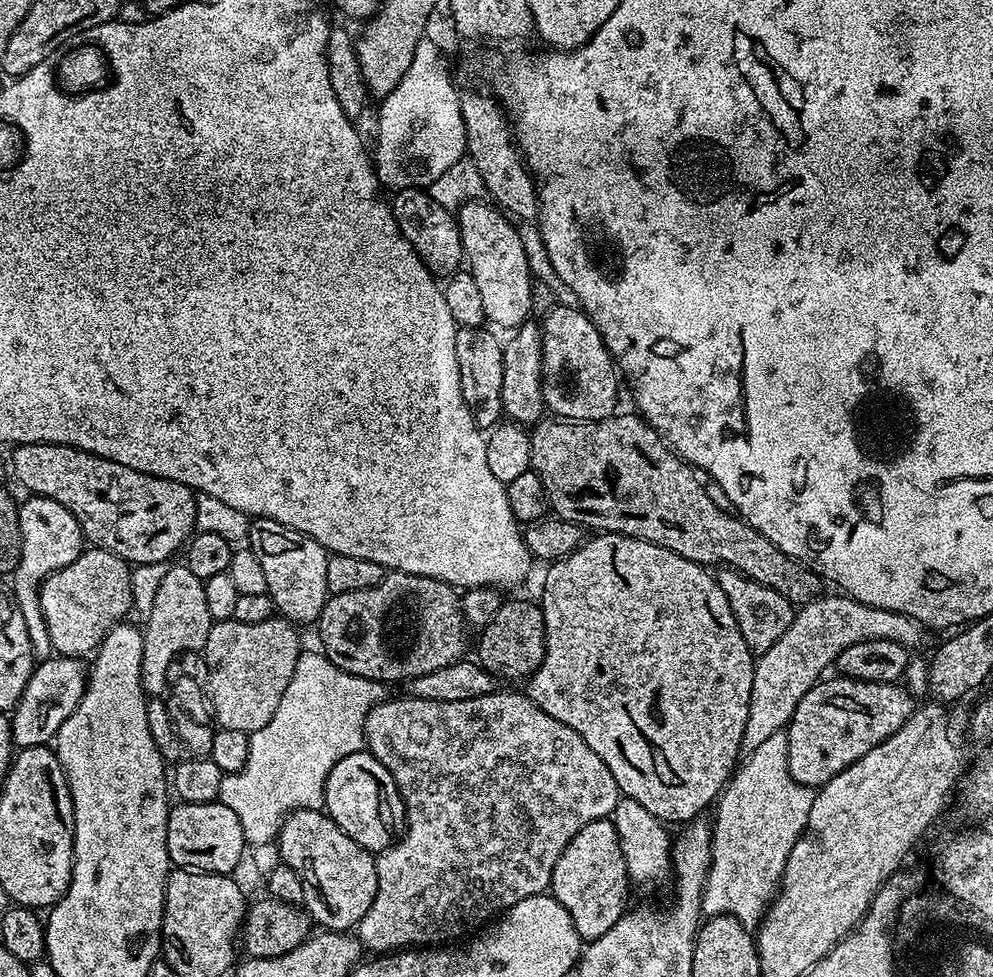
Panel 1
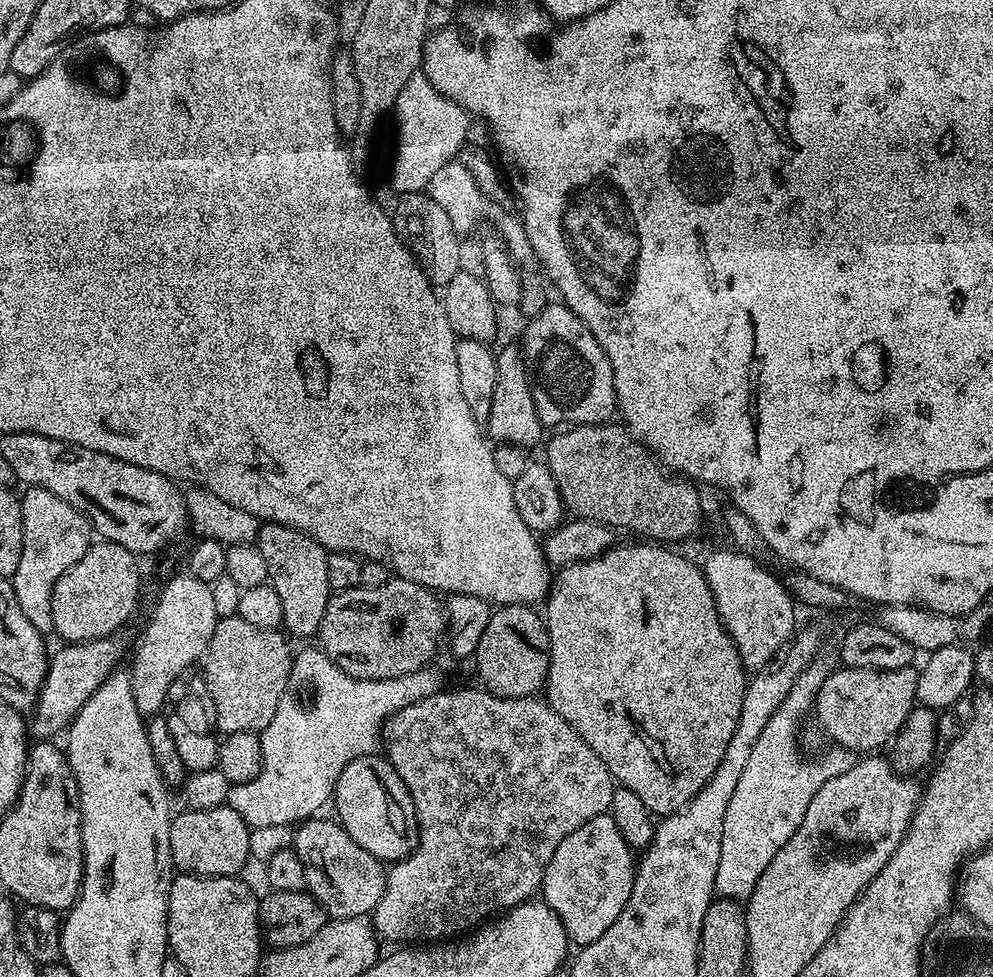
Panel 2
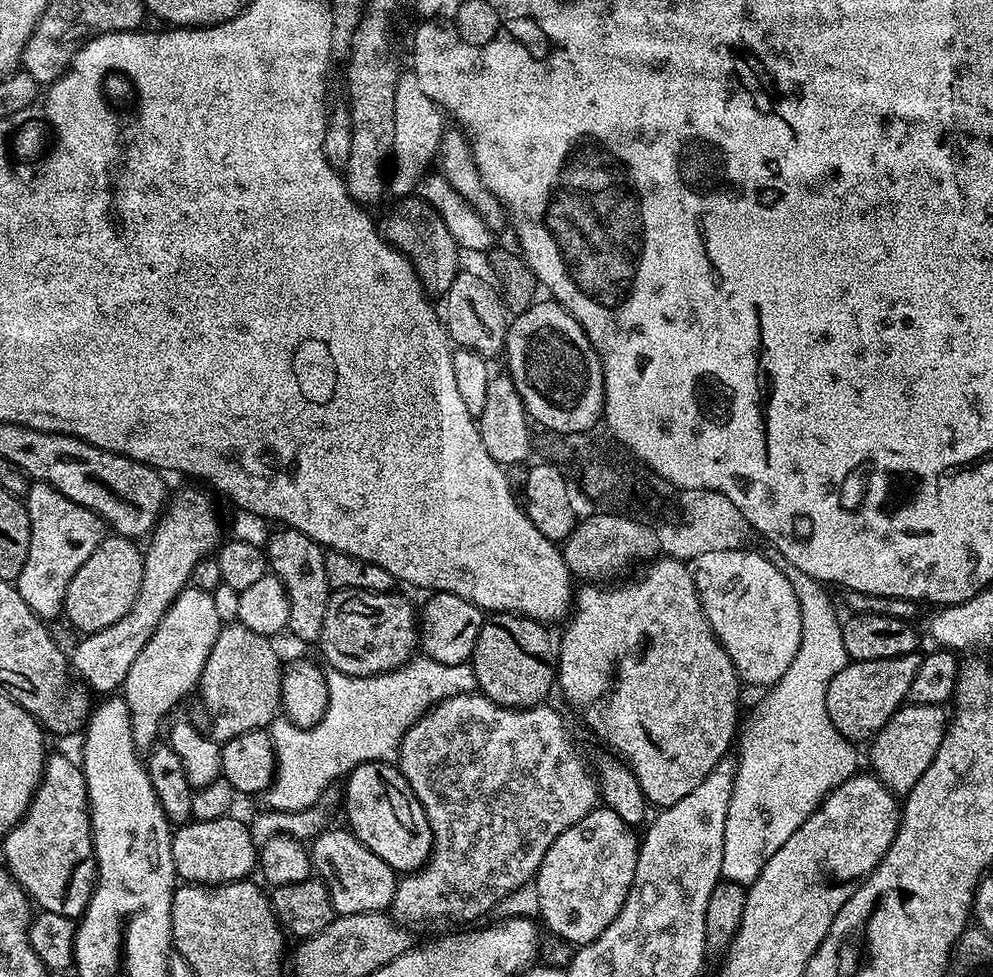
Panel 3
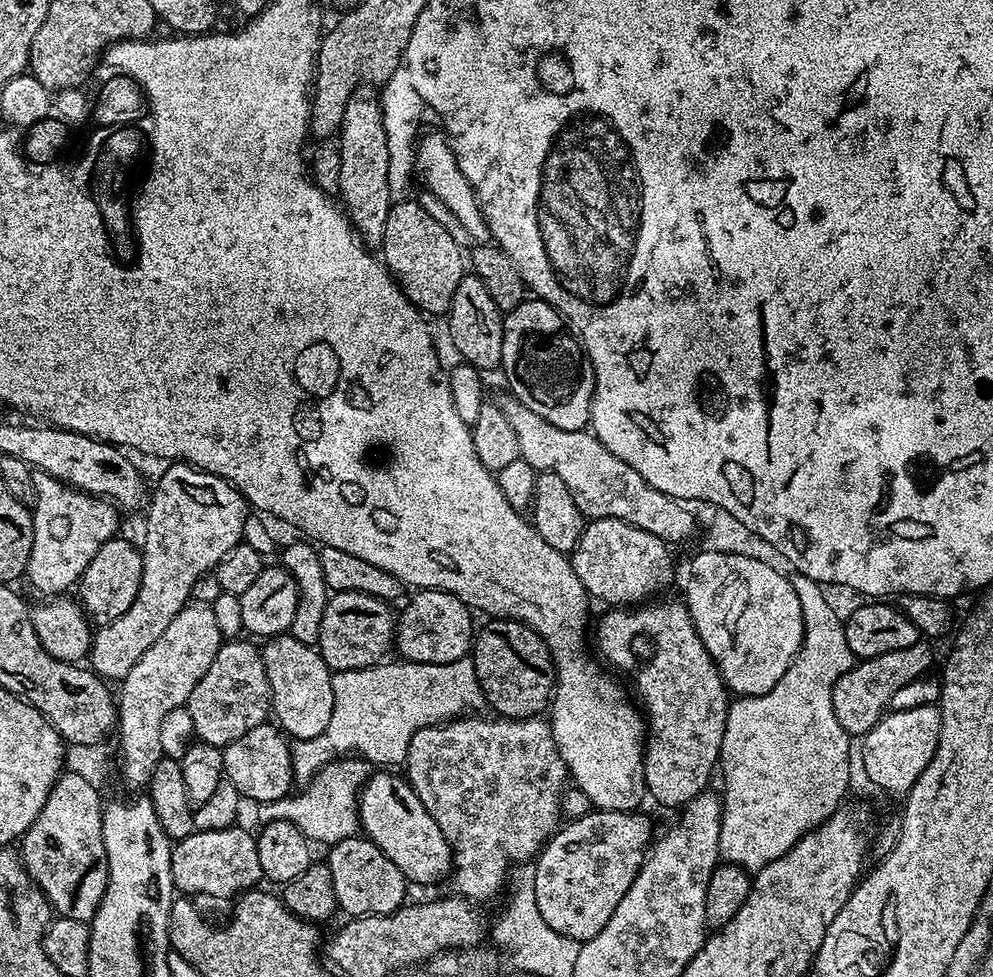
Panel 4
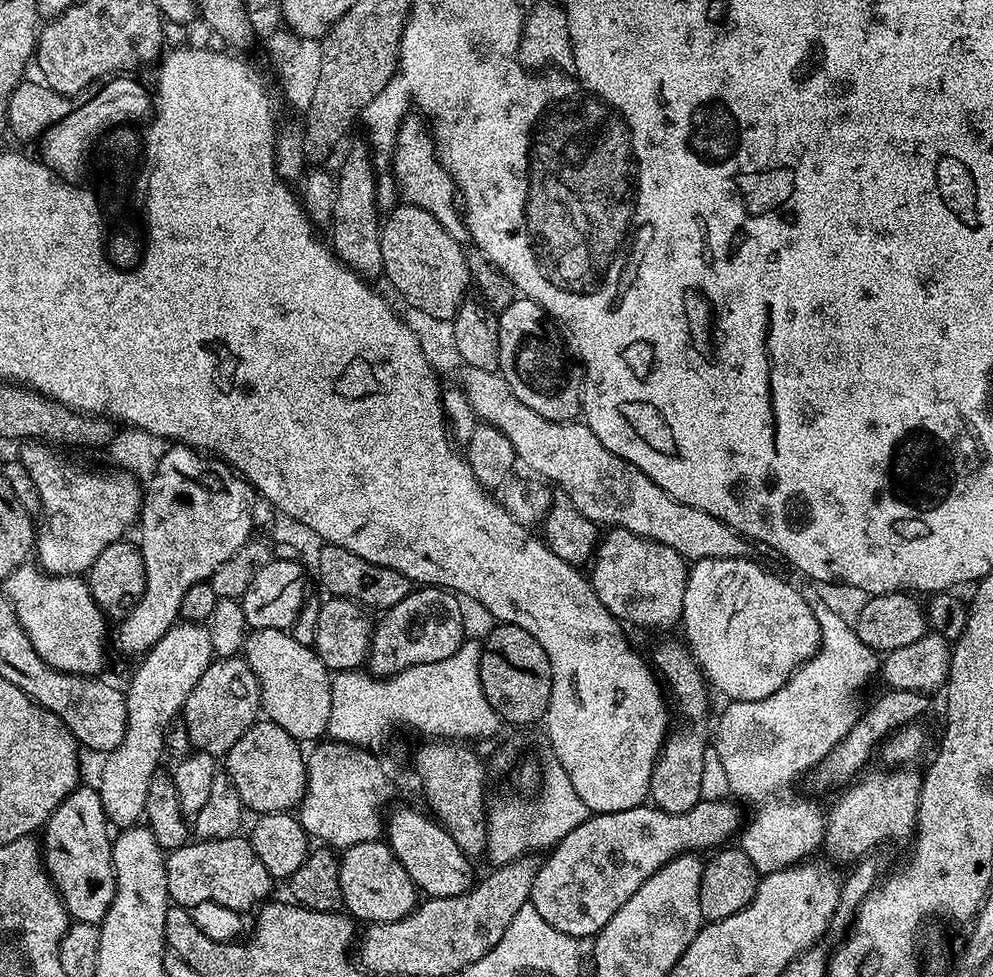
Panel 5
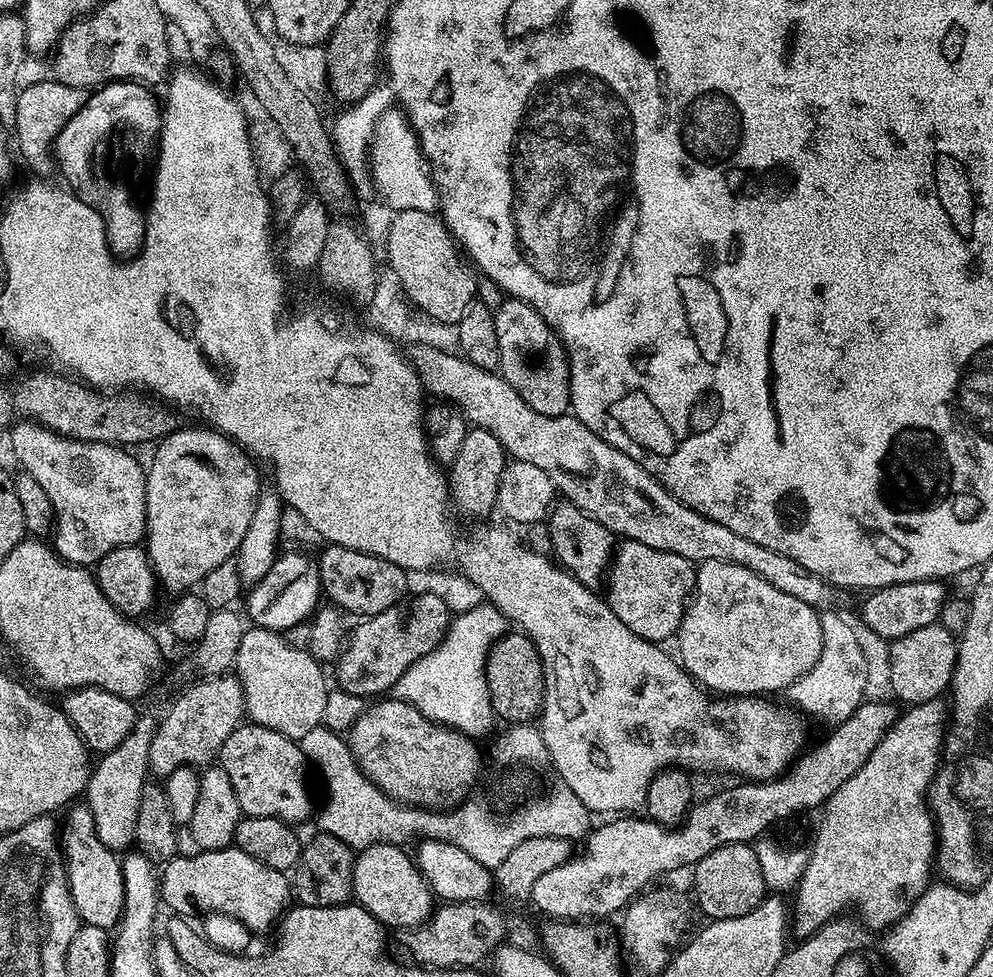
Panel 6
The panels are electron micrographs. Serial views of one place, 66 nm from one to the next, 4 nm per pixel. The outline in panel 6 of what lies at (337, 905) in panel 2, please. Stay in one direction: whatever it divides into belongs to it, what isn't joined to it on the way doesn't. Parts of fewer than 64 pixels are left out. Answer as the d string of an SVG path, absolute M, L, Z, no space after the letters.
M375 844L369 848L361 848L355 853L356 861L352 871L352 894L355 903L361 904L385 929L404 928L411 930L426 923L434 911L434 897L432 888L421 874L411 855L404 853L405 849L398 844Z

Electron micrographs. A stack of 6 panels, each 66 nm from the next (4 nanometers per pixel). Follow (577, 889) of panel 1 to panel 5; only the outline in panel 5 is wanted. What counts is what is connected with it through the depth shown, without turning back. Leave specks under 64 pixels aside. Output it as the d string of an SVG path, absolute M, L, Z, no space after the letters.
M702 798L682 814L670 814L643 803L630 810L593 815L582 826L574 826L537 867L531 898L535 910L562 934L595 937L622 910L622 902L663 864L675 856L703 853L703 848L719 849L741 831L741 805L727 799Z

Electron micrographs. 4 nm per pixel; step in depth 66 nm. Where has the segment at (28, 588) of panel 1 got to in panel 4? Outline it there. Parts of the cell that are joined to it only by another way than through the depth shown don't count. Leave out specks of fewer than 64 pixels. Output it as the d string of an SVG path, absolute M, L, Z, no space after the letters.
M33 471L32 481L36 503L30 508L32 549L26 581L34 591L44 595L41 597L55 598L67 593L67 588L79 581L86 566L90 566L90 558L94 558L105 542L117 535L121 513L112 501L79 492L77 488L70 488L45 472Z

